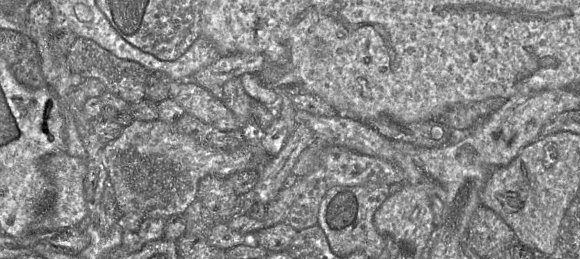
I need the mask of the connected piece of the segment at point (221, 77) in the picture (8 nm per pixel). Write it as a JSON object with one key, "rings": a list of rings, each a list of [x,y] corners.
{"rings":[[[237,53],[220,56],[214,62],[201,68],[191,81],[210,91],[216,98],[222,97],[223,85],[232,78],[245,73],[258,74],[265,63],[259,53]]]}

